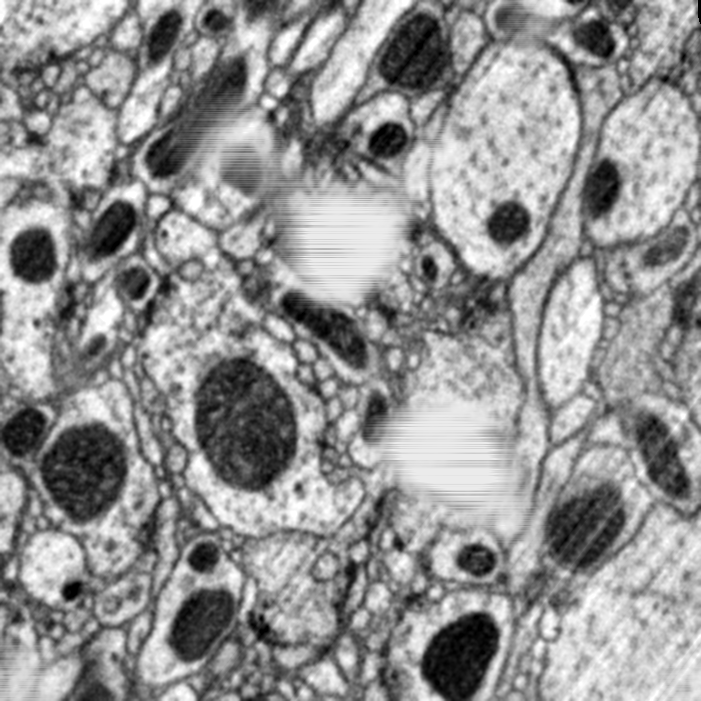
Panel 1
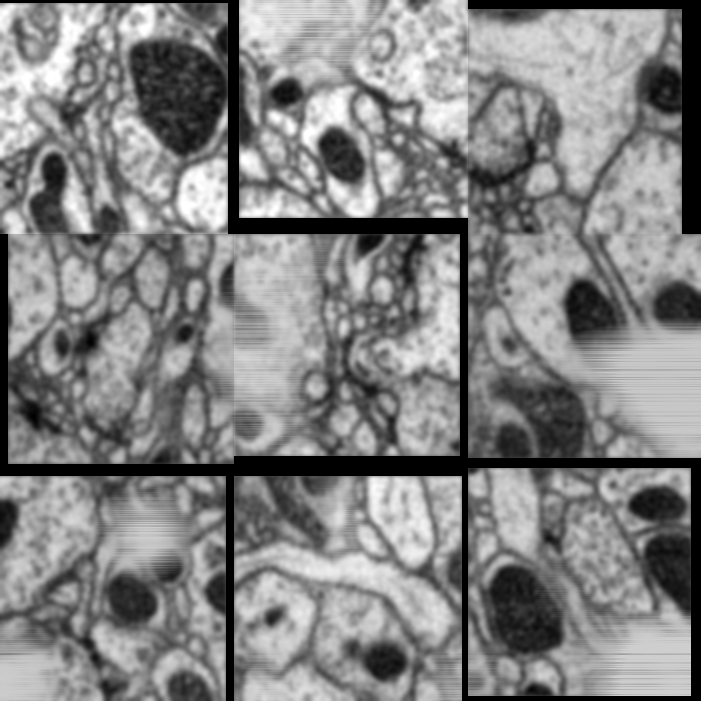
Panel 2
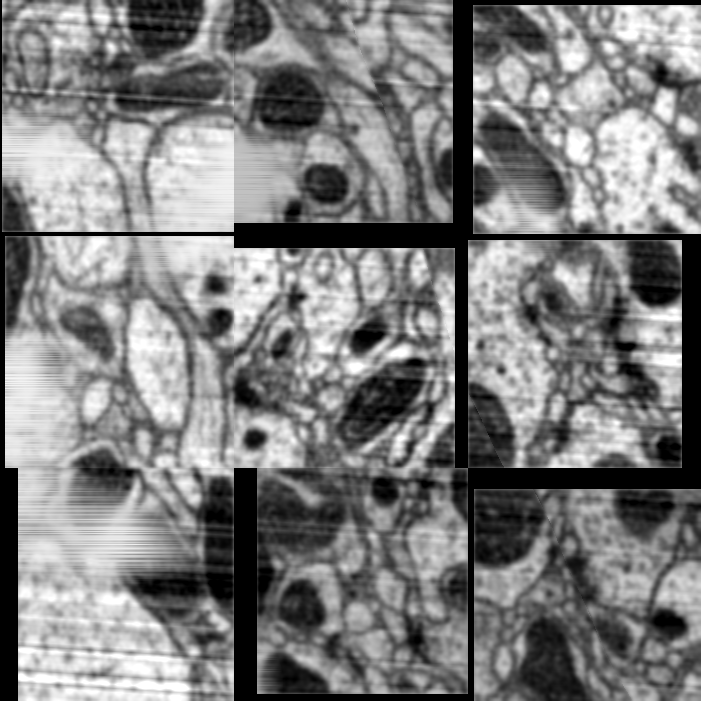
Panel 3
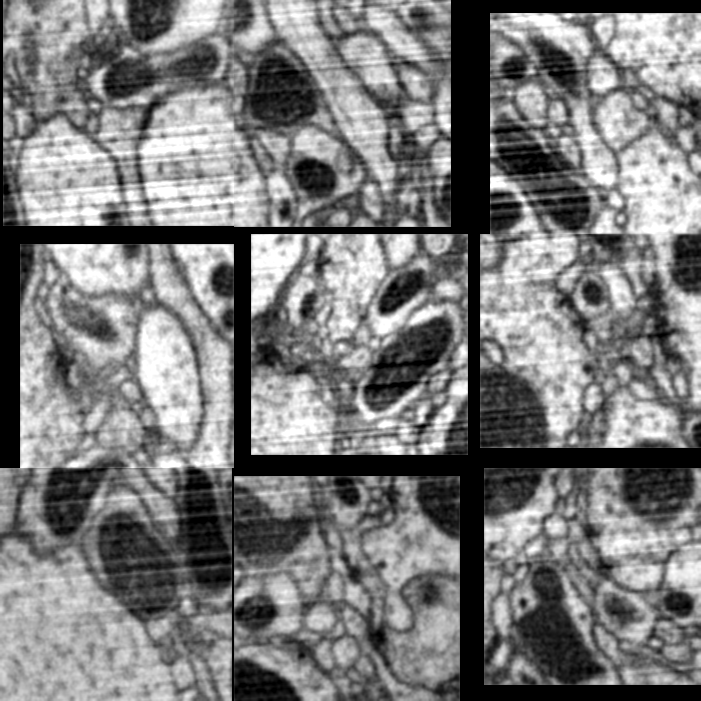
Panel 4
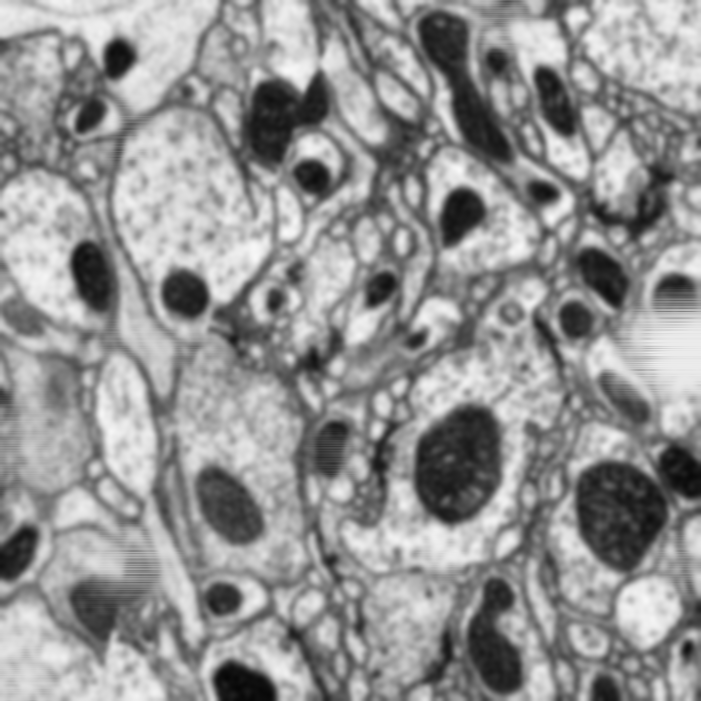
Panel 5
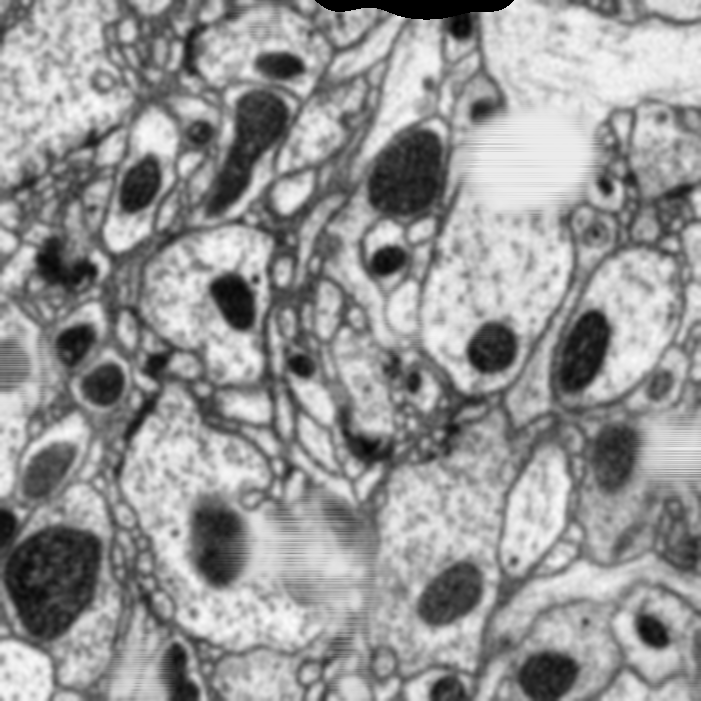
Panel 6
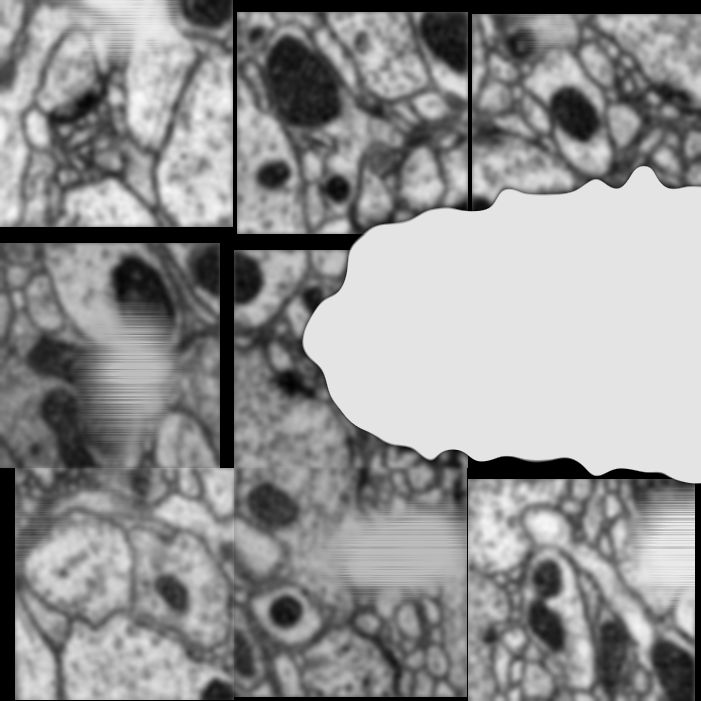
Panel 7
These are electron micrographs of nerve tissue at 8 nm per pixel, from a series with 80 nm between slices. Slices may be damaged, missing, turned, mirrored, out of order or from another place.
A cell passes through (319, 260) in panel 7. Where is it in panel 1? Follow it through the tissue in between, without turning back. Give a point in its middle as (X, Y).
(415, 170)

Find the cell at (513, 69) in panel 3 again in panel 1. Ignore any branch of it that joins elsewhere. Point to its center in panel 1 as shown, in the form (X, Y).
(204, 53)

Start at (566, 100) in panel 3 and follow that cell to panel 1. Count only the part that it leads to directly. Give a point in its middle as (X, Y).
(111, 80)

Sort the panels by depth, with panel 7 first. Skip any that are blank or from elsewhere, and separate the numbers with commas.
7, 2, 6, 5, 1, 4, 3

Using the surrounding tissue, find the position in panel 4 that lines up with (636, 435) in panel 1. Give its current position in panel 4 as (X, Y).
(87, 489)

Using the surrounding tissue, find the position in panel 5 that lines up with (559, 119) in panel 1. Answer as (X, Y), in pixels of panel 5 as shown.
(134, 192)

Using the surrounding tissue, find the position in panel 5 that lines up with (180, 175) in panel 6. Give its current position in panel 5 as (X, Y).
(520, 104)

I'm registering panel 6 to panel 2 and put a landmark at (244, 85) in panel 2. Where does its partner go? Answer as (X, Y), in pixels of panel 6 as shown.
(235, 125)

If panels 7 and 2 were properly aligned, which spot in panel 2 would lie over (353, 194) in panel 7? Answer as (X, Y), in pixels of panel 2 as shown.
(99, 235)

